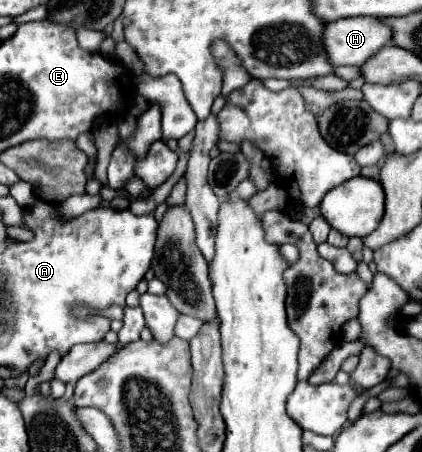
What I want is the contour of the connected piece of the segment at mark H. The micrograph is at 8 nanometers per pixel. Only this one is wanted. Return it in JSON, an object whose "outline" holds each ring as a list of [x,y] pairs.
{"outline":[[[344,18],[324,30],[324,48],[334,66],[362,66],[392,40],[392,28],[382,18]]]}

